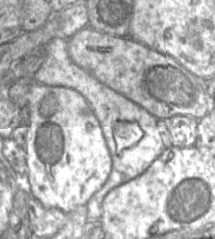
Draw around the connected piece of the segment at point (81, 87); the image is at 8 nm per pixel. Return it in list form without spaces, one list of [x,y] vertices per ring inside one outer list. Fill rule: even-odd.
[[[55,37],[42,49],[44,61],[35,72],[36,82],[48,86],[64,86],[78,91],[89,103],[101,126],[111,158],[111,173],[103,186],[87,202],[87,221],[99,221],[102,201],[113,188],[142,174],[166,149],[157,130],[157,118],[147,110],[101,83],[76,65],[68,54],[67,39]]]

